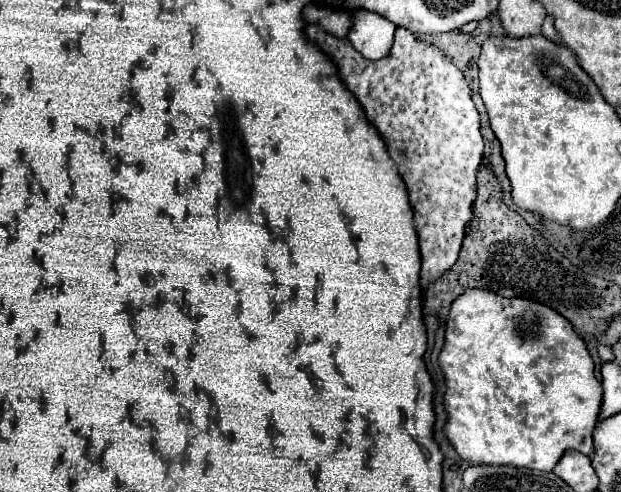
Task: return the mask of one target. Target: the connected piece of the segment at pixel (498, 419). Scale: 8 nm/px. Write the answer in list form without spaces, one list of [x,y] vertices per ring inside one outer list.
[[[469,288],[459,298],[455,298],[451,304],[451,310],[447,316],[445,344],[443,344],[443,350],[439,354],[439,366],[441,366],[441,372],[445,376],[445,384],[447,384],[447,390],[443,396],[443,408],[447,412],[447,422],[443,426],[443,434],[447,436],[447,440],[451,442],[451,446],[455,448],[455,452],[463,460],[471,460],[475,464],[515,466],[515,468],[531,468],[531,470],[551,472],[565,450],[573,448],[573,450],[579,450],[579,452],[591,456],[591,452],[593,452],[593,428],[597,424],[599,400],[601,400],[603,388],[601,388],[601,382],[593,374],[595,366],[593,366],[591,354],[585,346],[585,340],[575,332],[571,322],[565,316],[561,316],[559,312],[555,312],[553,308],[549,308],[541,302],[527,300],[527,298],[503,298],[491,290]]]

